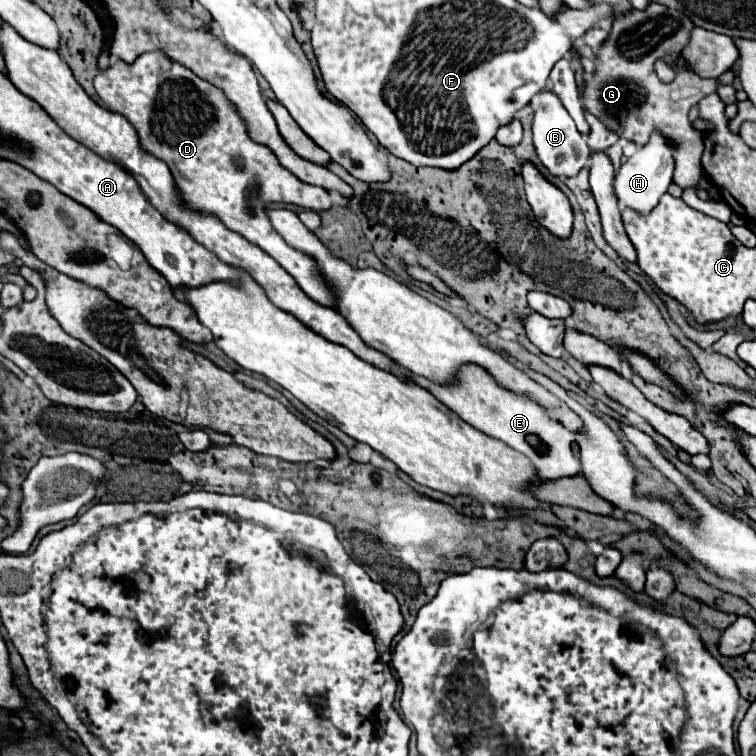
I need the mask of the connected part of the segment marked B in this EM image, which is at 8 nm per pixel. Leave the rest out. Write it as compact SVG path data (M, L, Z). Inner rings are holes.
M540 92L540 106L534 114L532 122L532 140L534 140L534 150L544 168L558 178L570 178L580 172L582 166L586 166L586 160L590 156L590 150L586 146L586 136L580 136L576 132L576 126L572 124L572 118L568 112L564 112L564 106L560 104L560 98L554 92Z

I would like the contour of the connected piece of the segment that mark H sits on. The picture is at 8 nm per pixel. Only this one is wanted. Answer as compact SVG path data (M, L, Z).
M652 134L648 144L642 146L632 158L628 158L616 172L614 194L620 206L630 208L642 216L650 214L658 206L662 194L672 184L672 174L674 174L674 158L670 152L670 144L660 134Z

